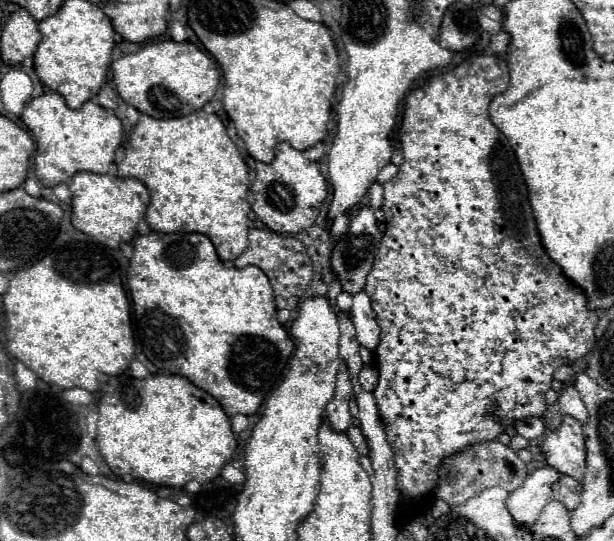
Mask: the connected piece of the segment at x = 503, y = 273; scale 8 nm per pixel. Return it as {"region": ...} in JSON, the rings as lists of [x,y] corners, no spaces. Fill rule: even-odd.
{"region":[[[471,54],[458,64],[452,72],[442,72],[430,76],[422,86],[408,92],[404,102],[402,124],[396,134],[396,142],[400,144],[404,162],[396,178],[384,184],[384,200],[382,212],[386,220],[386,230],[380,240],[380,248],[368,274],[364,292],[372,300],[372,308],[376,312],[376,322],[380,326],[380,344],[376,348],[376,366],[380,370],[380,382],[374,388],[374,398],[380,408],[380,418],[384,420],[384,428],[388,434],[388,442],[396,456],[398,466],[398,488],[406,500],[420,500],[430,496],[432,486],[436,482],[434,468],[440,460],[452,452],[460,452],[466,446],[482,440],[492,440],[502,434],[514,422],[536,416],[540,418],[546,410],[544,392],[550,388],[552,374],[562,364],[574,364],[594,346],[594,326],[598,324],[598,314],[586,308],[586,298],[582,292],[570,284],[570,280],[562,274],[562,270],[548,258],[540,244],[540,236],[536,234],[536,222],[526,198],[526,184],[522,180],[522,172],[518,168],[514,150],[506,136],[490,122],[488,106],[492,98],[508,88],[510,74],[506,60],[494,54]]]}

